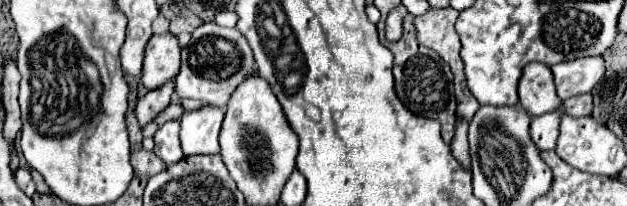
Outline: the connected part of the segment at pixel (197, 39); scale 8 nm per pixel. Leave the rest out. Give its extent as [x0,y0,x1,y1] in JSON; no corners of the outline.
[176,22,256,108]

